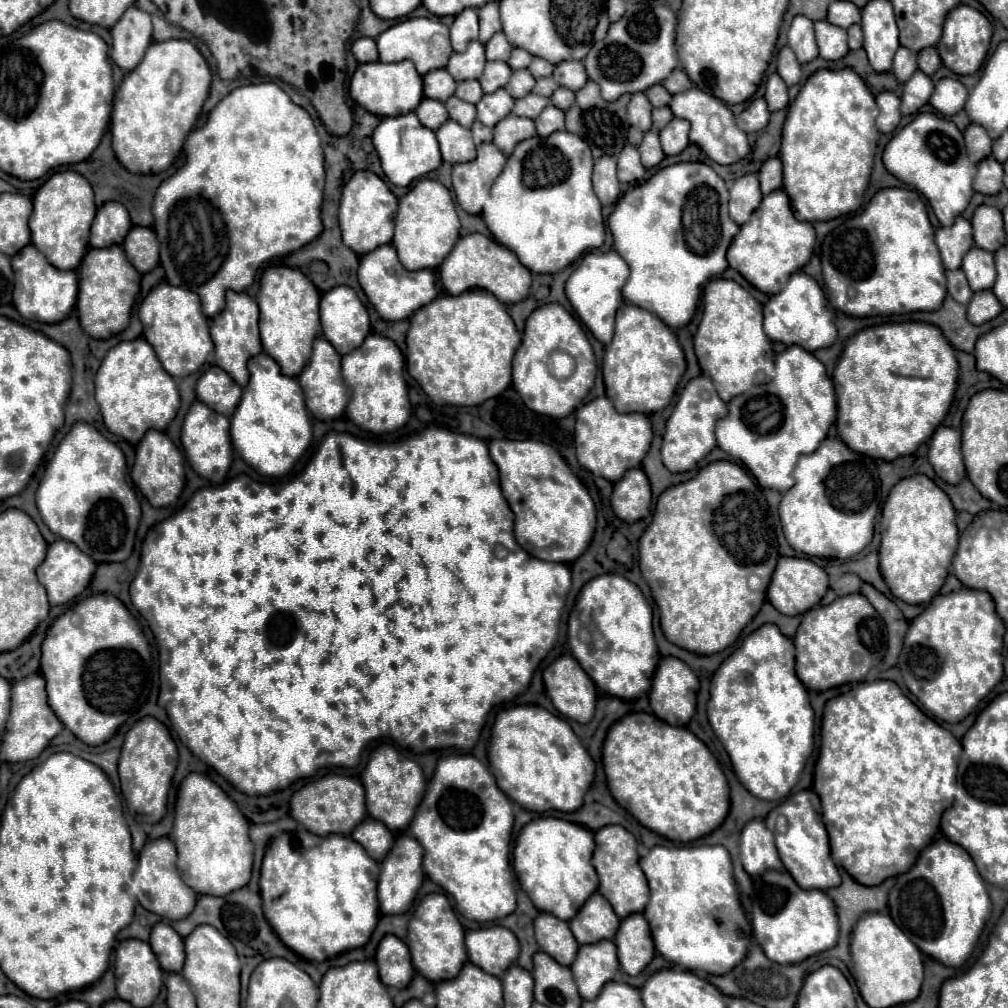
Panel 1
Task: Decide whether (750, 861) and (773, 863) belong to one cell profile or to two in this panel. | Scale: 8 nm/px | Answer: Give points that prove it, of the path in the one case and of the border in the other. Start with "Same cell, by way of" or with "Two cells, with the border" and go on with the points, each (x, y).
Same cell, by way of (753, 864), (764, 853)

